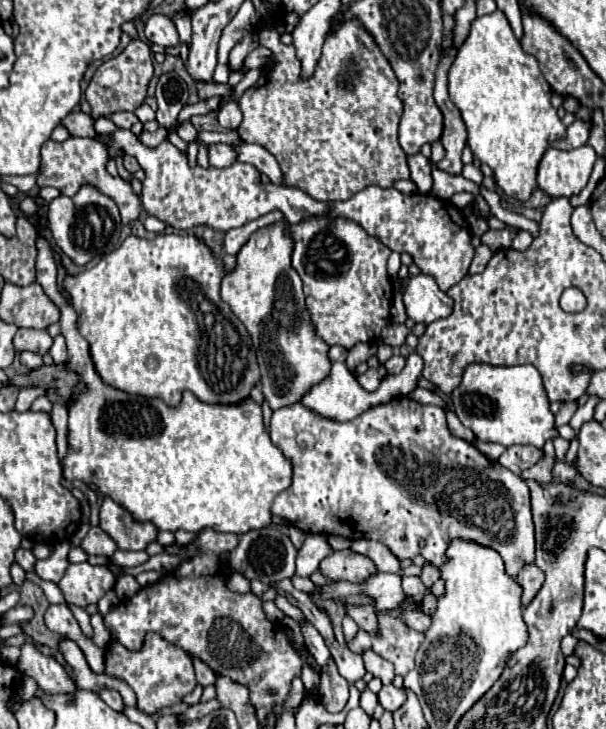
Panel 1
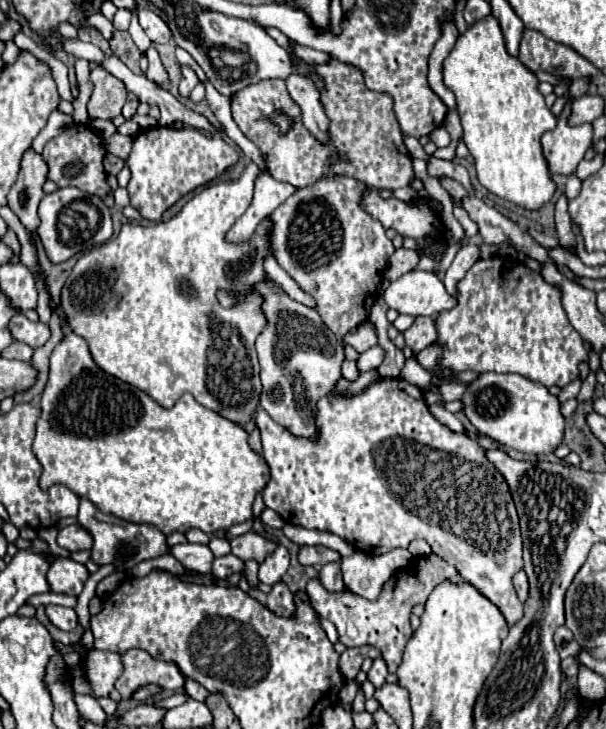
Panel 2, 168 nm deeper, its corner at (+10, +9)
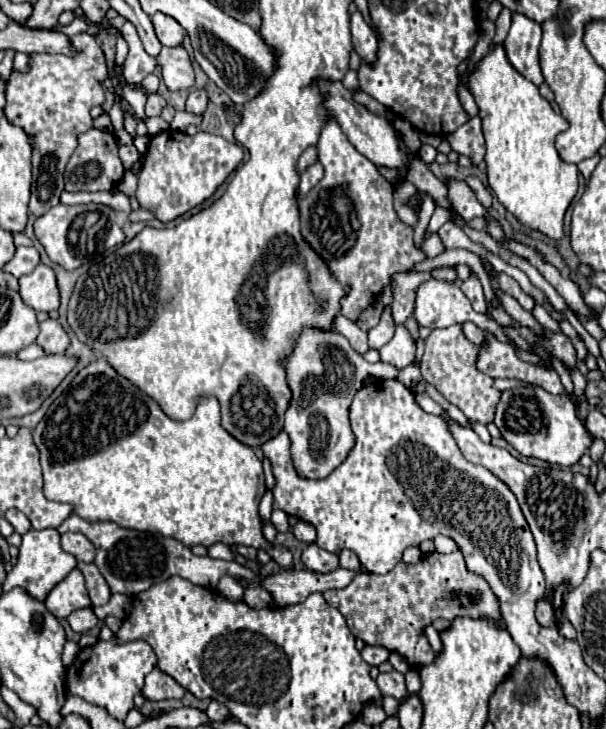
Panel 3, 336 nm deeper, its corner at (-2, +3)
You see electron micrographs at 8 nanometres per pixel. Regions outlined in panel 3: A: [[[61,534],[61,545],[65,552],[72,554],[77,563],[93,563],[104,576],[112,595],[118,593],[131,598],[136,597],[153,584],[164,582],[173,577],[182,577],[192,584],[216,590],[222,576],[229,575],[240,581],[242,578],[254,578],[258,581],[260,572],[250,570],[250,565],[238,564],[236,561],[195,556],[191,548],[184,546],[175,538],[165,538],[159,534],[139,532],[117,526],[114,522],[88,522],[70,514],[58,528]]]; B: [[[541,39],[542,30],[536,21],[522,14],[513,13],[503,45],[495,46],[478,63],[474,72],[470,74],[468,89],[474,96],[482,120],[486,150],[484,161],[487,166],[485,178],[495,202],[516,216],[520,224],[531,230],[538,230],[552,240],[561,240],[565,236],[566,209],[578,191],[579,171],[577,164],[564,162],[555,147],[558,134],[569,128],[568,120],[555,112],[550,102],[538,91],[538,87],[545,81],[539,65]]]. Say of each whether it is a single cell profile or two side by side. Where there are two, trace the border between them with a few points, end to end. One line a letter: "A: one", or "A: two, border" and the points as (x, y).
A: two, border (61, 535), (65, 531), (79, 531), (95, 549), (93, 562)
B: two, border (503, 45), (507, 61), (537, 87)

